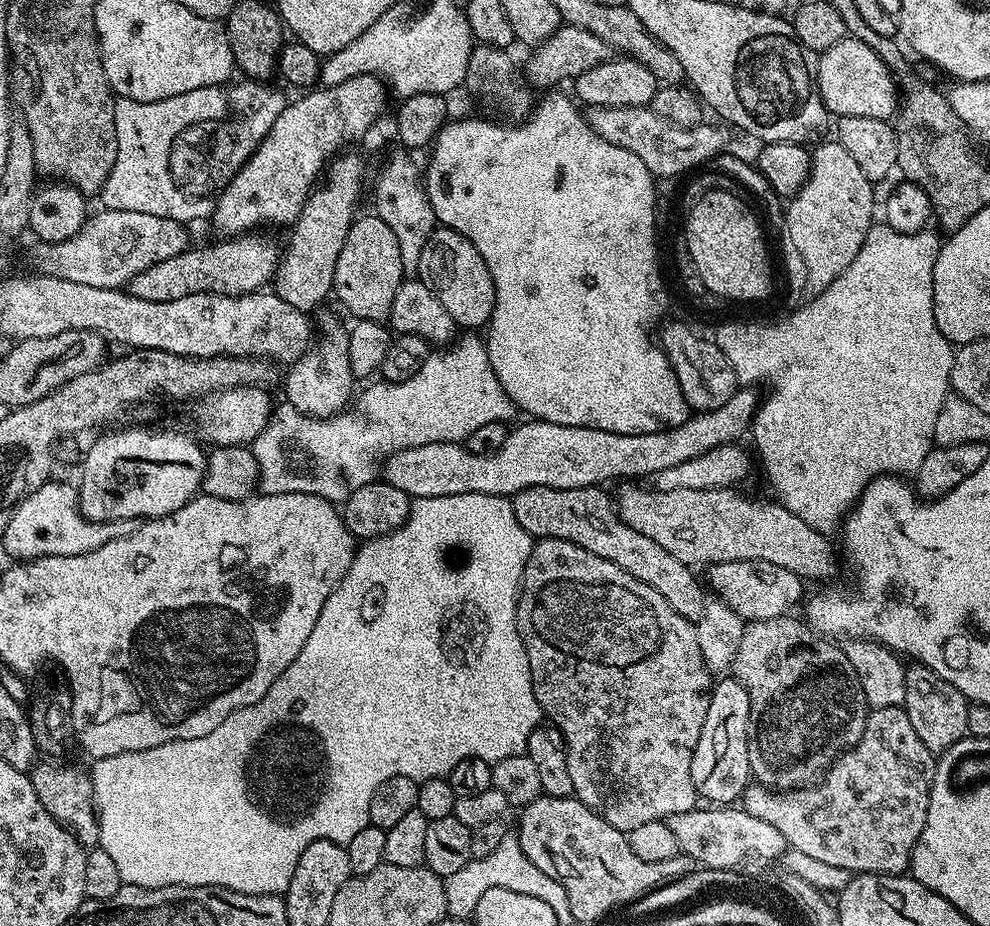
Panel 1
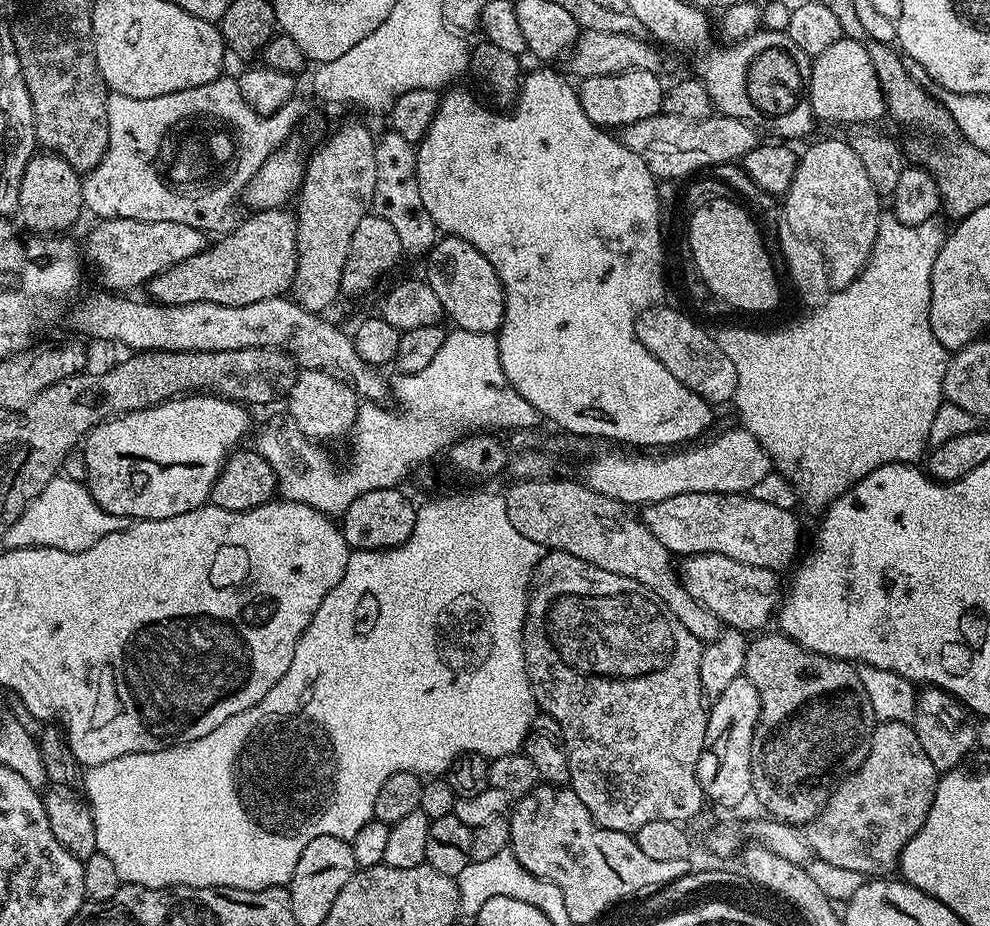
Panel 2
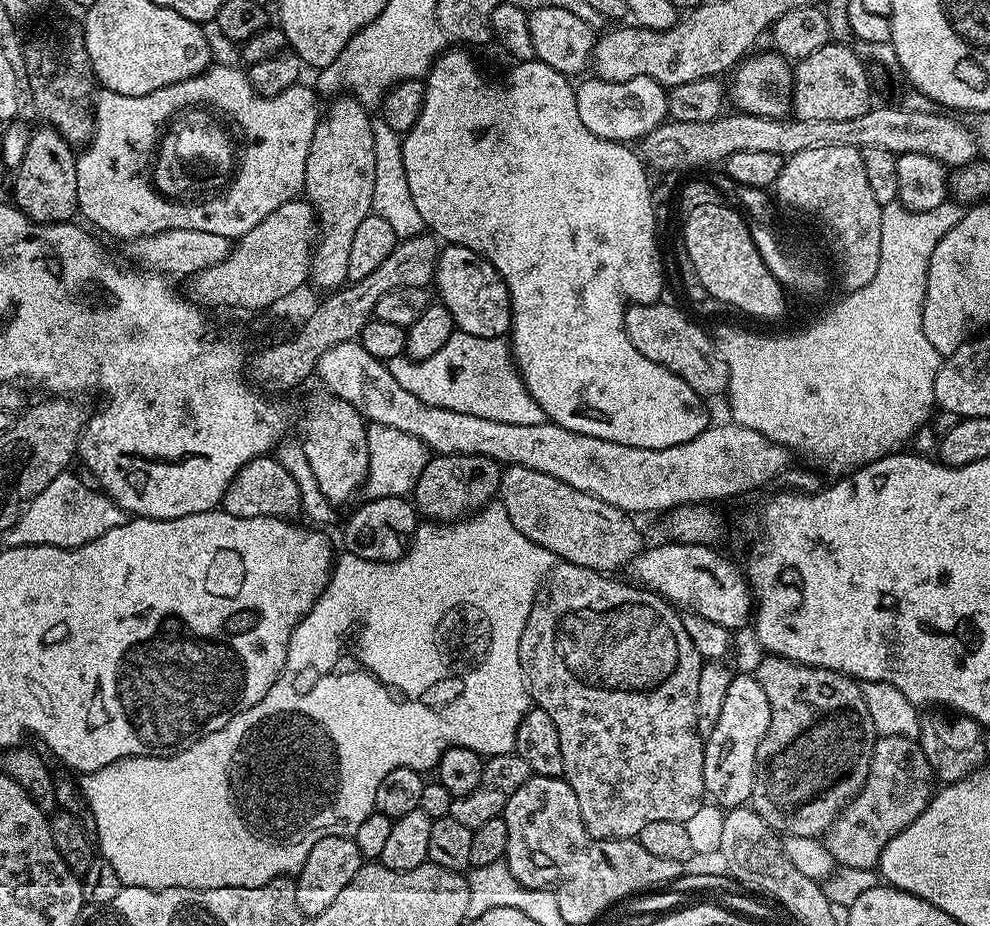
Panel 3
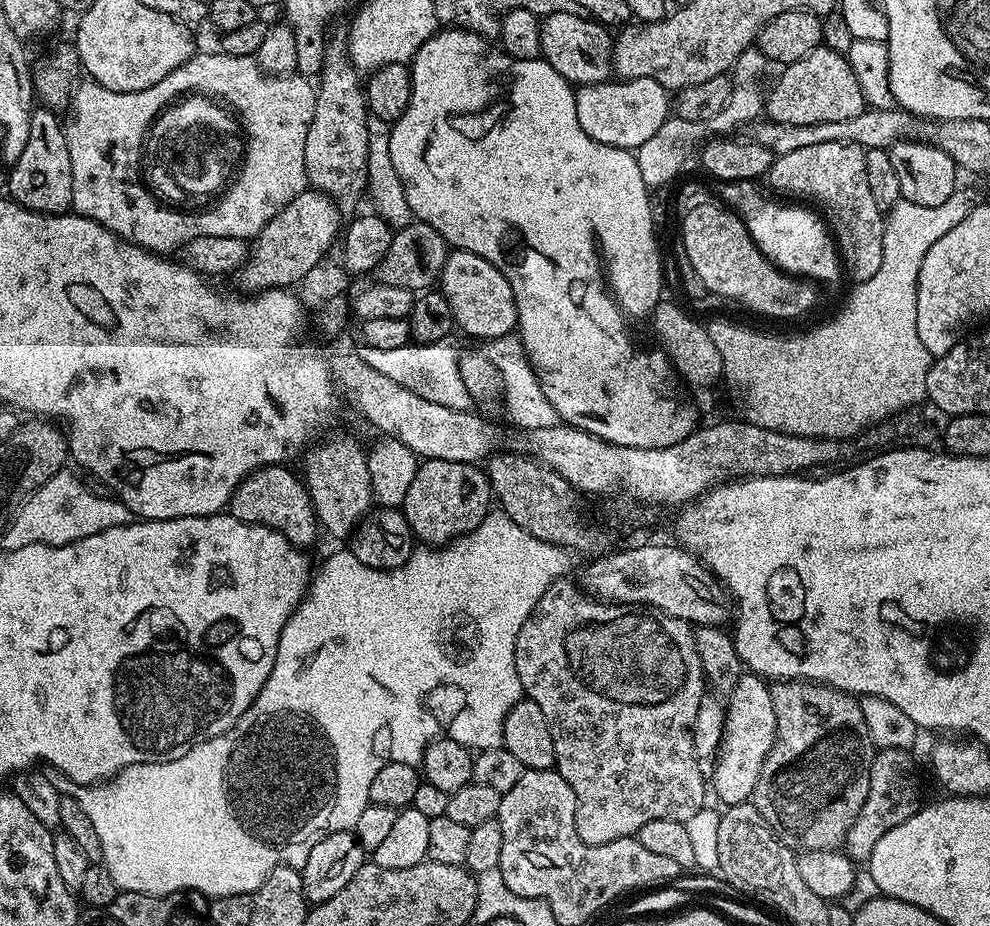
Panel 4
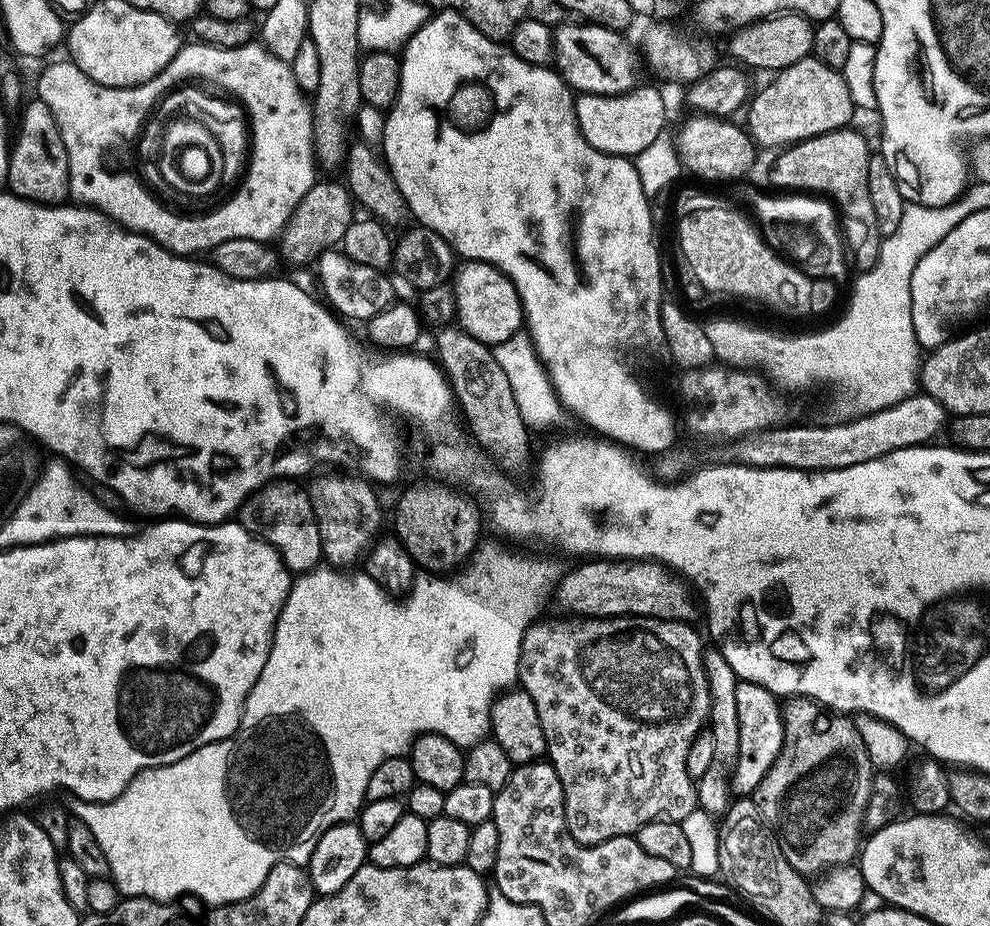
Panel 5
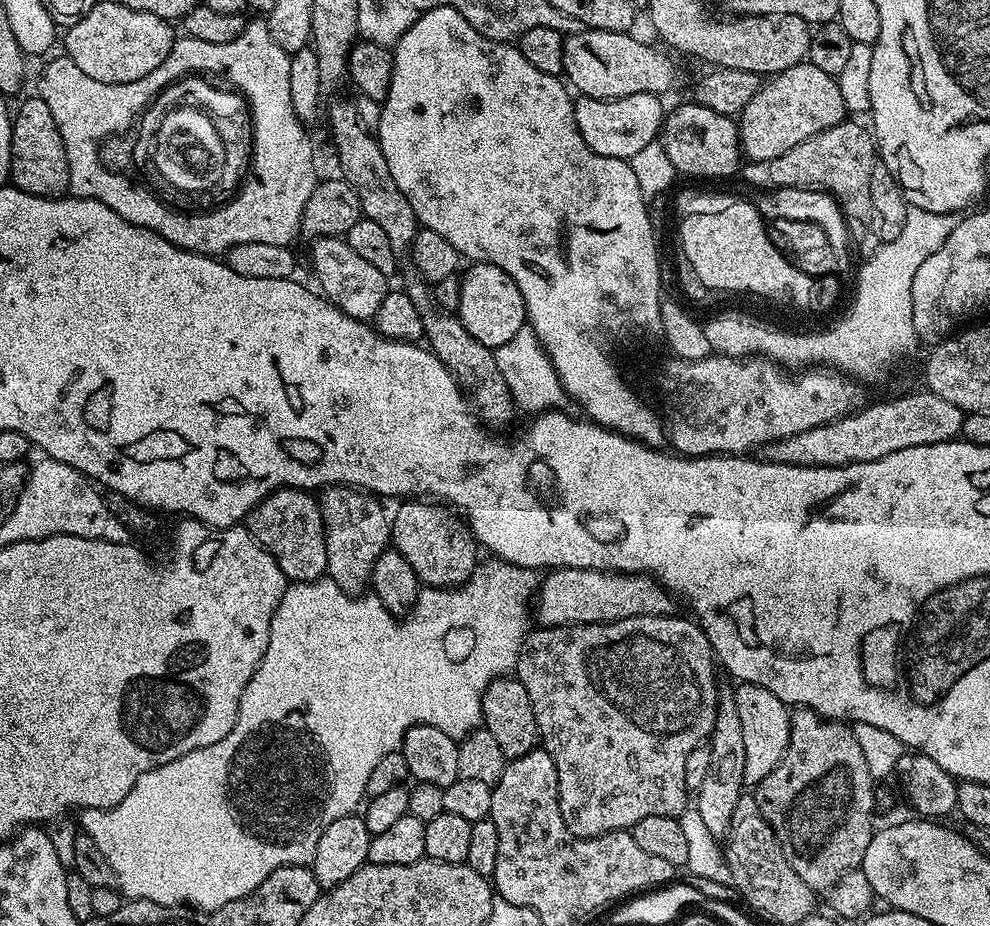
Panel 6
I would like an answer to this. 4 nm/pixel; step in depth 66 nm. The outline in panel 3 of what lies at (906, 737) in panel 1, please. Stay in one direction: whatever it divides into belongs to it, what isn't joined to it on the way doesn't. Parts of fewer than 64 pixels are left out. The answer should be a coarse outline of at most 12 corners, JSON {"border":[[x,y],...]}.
{"border":[[880,736],[826,843],[875,869],[934,795],[917,741]]}

